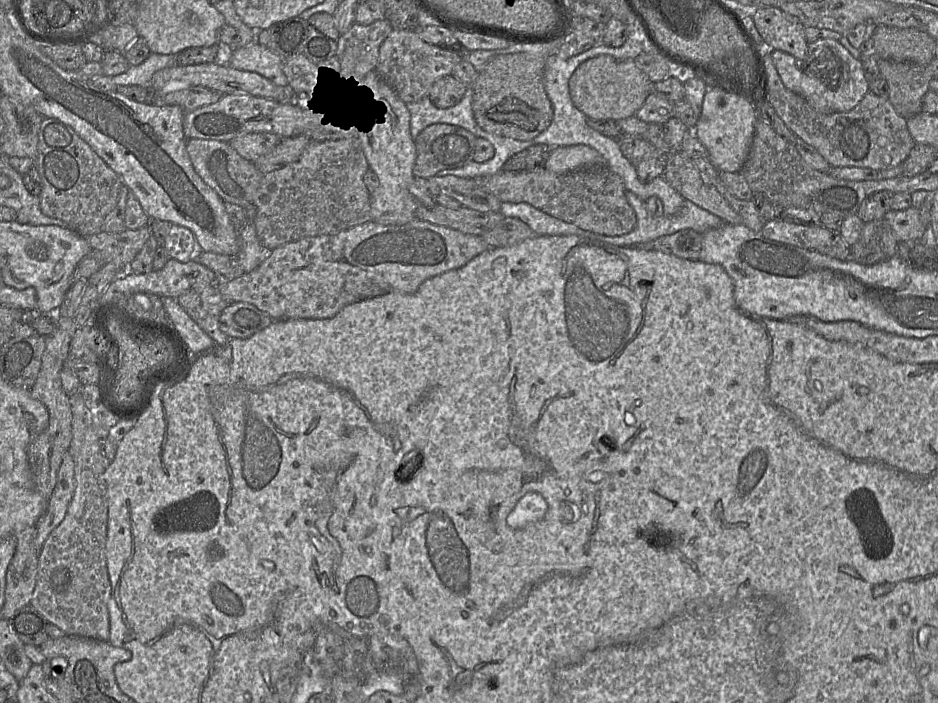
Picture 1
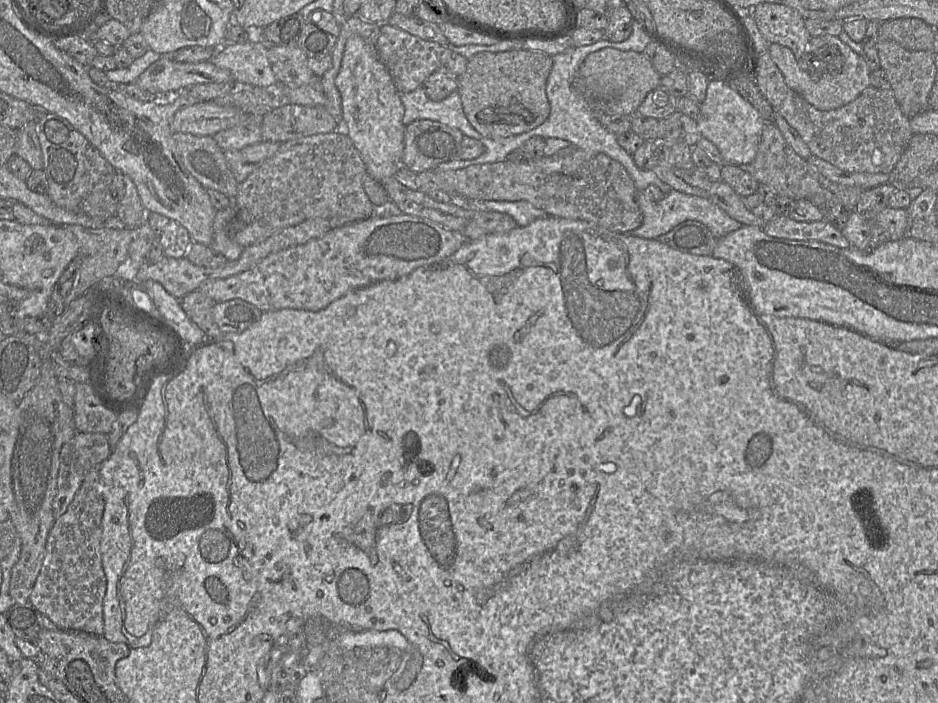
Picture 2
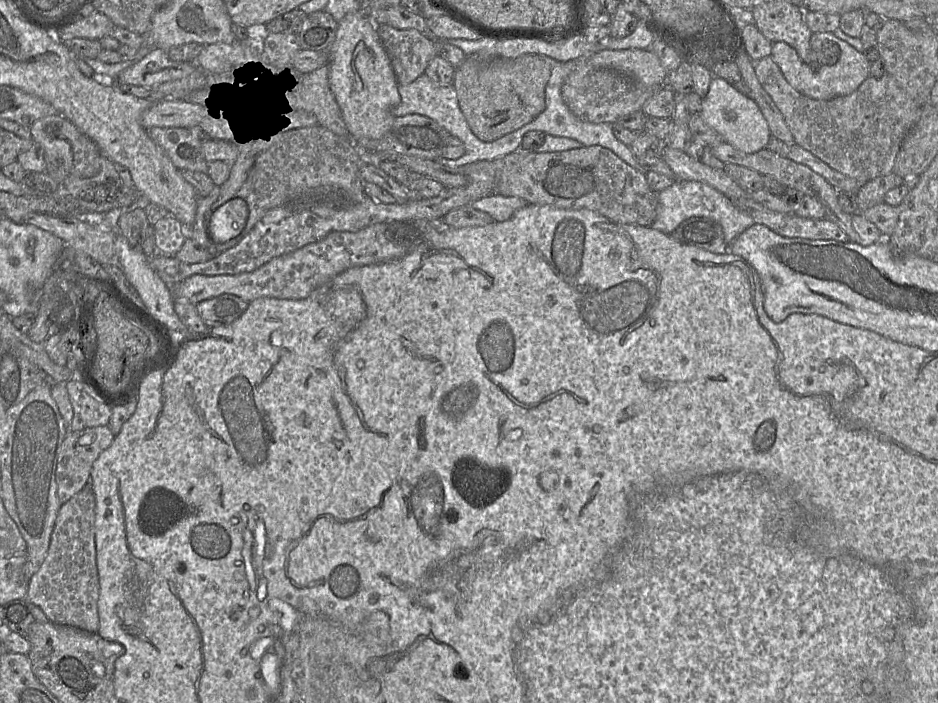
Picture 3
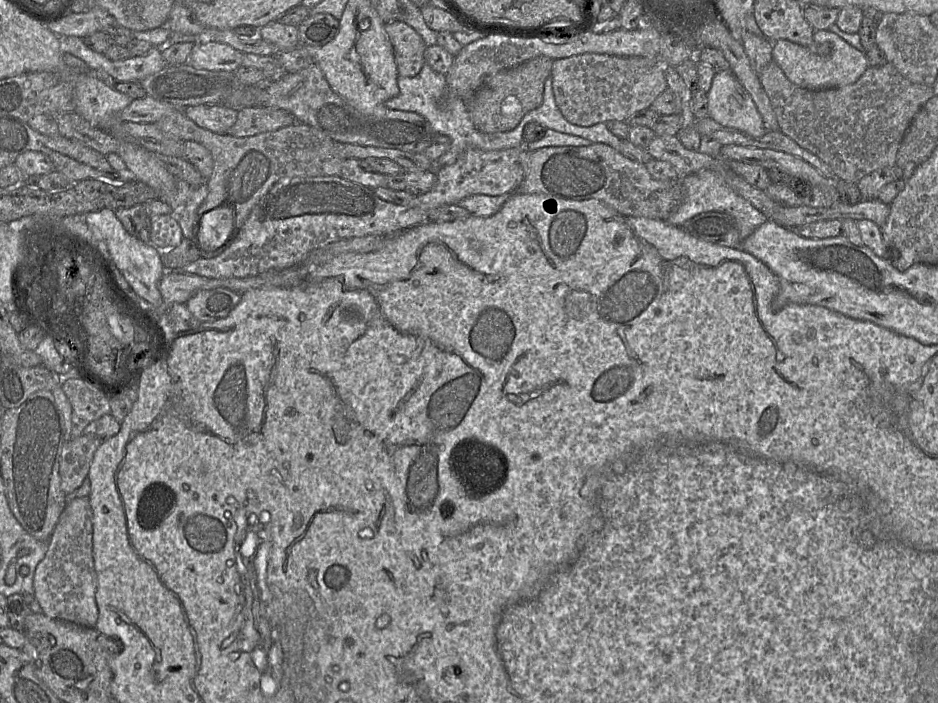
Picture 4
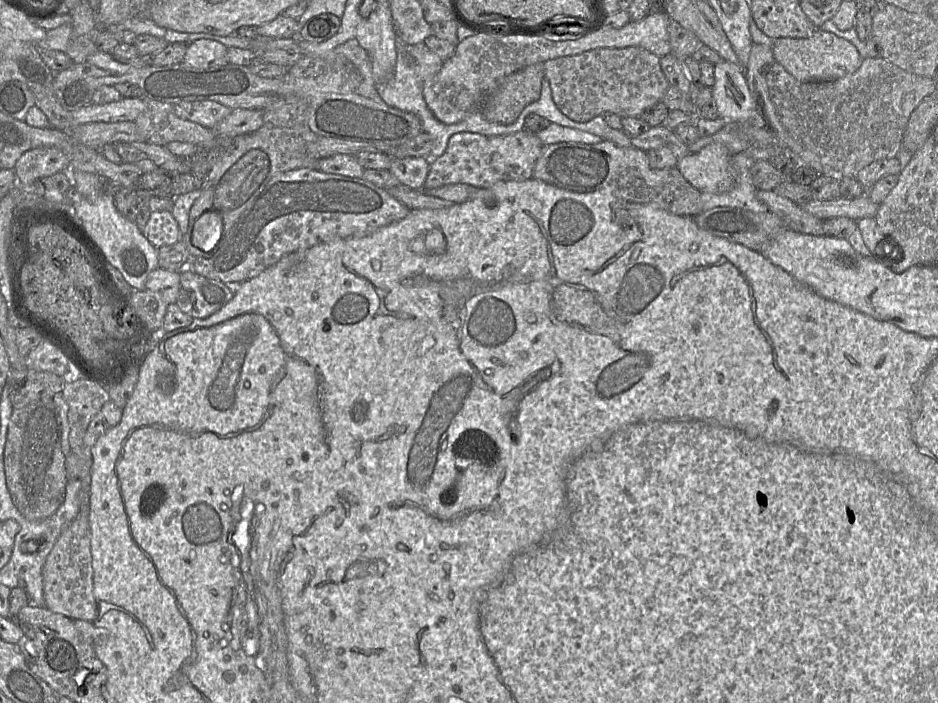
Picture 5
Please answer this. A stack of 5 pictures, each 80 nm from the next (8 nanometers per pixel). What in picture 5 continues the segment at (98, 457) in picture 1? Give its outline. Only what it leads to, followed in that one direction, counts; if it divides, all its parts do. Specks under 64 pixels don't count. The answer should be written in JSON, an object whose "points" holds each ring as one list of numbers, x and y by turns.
{"points":[[84,506,58,537,42,568,45,607,51,612,71,619,93,622,97,617,97,603,93,594,89,506]]}

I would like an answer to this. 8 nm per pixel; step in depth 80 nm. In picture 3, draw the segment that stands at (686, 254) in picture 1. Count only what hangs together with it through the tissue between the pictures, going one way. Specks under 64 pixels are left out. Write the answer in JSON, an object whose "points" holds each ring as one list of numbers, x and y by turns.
{"points":[[691,217,683,221,670,235,683,245,715,254,726,253,729,246,721,225,706,217]]}

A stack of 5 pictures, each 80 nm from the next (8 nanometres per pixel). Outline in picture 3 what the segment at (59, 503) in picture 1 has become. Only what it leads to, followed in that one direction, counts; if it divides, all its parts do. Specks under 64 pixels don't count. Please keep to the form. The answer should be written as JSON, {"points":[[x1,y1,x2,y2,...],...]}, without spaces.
{"points":[[107,425,68,432,62,443,56,467,57,494,62,505,87,485,93,463,112,444,114,438,115,435]]}

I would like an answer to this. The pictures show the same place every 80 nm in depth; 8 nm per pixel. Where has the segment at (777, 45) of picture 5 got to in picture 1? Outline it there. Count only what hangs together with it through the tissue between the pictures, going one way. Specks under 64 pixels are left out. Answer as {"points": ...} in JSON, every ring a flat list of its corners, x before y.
{"points":[[818,39,808,45,807,64,797,64,797,59,782,50,769,50,776,69,786,88,804,98,816,111,824,114,848,112,857,106,868,93,862,61,833,39]]}

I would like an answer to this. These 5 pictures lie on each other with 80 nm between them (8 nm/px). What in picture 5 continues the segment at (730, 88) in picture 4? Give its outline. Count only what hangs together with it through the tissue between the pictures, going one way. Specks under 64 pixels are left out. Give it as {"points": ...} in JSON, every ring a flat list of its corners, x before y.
{"points":[[721,60,714,65,714,76,712,94,719,117,728,123,750,123,766,128,766,121,750,93,745,69,741,65]]}

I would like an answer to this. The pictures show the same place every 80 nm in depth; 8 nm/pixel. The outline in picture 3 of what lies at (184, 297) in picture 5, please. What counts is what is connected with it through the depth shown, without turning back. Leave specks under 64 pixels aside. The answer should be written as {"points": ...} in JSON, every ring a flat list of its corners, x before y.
{"points":[[222,294,196,304,198,314,209,327,226,326,237,320,248,308,246,301,232,294]]}

